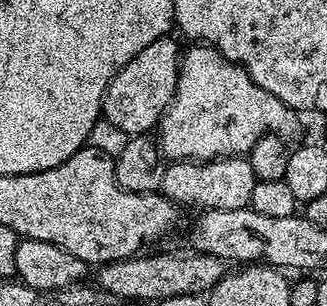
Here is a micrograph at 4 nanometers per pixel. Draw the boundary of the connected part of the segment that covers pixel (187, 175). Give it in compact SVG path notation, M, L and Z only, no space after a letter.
M247 157L214 158L211 162L169 161L162 172L159 193L181 208L193 206L196 212L206 210L233 210L249 208L250 195L257 182L254 168L250 168Z

